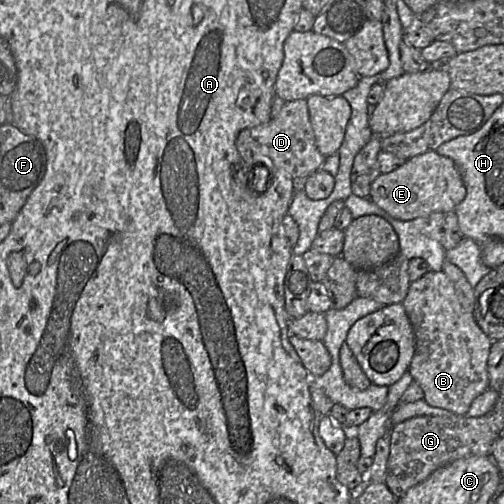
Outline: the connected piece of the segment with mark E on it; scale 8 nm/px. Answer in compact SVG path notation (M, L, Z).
M428 151L407 159L403 165L389 173L380 174L371 184L369 198L392 218L410 221L434 212L443 214L454 212L465 195L465 184L454 161L436 151Z

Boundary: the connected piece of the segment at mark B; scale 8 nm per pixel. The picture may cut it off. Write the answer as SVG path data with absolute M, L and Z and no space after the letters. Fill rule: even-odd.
M428 271L410 283L402 302L413 328L415 351L408 368L424 392L423 400L436 408L465 416L473 400L489 389L487 360L493 341L463 308L445 273Z

